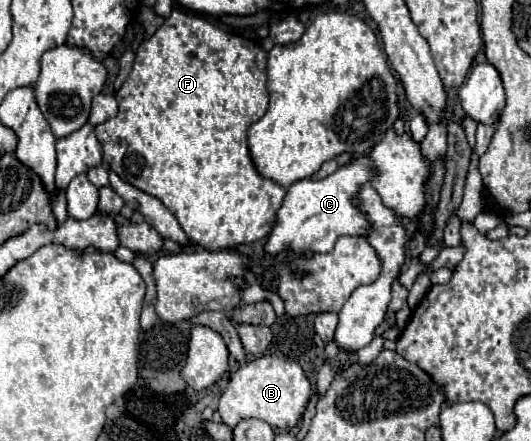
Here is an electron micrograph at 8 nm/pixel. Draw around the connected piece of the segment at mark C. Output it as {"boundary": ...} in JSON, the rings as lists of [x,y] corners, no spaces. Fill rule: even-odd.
{"boundary":[[[394,130],[374,146],[372,154],[354,160],[348,166],[338,168],[332,176],[322,180],[300,180],[288,188],[288,194],[278,210],[276,226],[268,238],[266,252],[272,256],[278,254],[284,246],[294,252],[330,252],[336,238],[342,234],[348,236],[366,236],[368,224],[366,218],[350,204],[350,198],[358,192],[364,182],[372,182],[382,196],[382,202],[392,208],[402,218],[414,218],[424,208],[424,180],[428,176],[428,166],[420,154],[420,144],[410,136],[396,136]]]}

